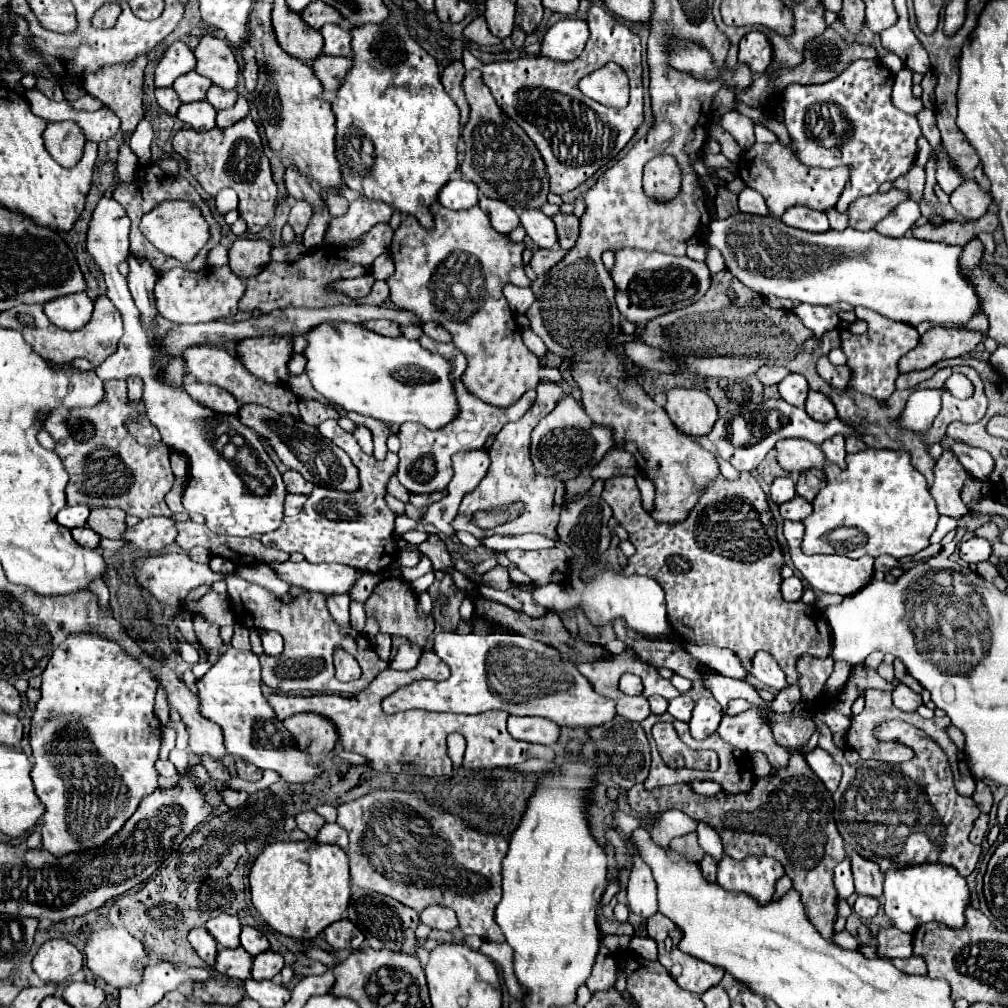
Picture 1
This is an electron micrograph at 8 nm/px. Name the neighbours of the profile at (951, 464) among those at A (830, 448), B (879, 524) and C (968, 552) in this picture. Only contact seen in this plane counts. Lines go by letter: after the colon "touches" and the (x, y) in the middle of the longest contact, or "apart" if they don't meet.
A: apart
B: touches (933, 499)
C: apart

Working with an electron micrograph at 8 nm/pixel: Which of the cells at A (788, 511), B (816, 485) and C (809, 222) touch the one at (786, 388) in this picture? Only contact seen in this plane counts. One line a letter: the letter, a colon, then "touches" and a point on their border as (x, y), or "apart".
A: apart
B: apart
C: apart

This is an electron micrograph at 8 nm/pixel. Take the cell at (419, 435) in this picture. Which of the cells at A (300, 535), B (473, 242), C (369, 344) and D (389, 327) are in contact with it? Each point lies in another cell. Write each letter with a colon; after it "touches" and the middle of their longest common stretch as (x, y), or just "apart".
A: touches (398, 463)
B: touches (489, 402)
C: touches (443, 424)
D: apart

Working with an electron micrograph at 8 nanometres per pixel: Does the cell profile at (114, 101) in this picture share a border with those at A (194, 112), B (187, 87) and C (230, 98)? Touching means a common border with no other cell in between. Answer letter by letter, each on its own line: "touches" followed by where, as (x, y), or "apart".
A: apart
B: apart
C: apart

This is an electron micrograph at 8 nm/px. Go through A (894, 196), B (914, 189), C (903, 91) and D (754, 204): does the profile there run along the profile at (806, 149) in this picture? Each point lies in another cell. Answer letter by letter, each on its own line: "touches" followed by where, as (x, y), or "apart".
A: touches (858, 197)
B: touches (905, 174)
C: touches (895, 104)
D: apart

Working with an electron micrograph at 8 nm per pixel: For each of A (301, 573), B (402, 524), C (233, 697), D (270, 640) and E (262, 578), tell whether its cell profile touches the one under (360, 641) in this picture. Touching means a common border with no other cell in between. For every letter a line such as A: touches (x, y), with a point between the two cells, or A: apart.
A: touches (319, 591)
B: apart
C: touches (260, 670)
D: touches (282, 647)
E: touches (257, 585)

